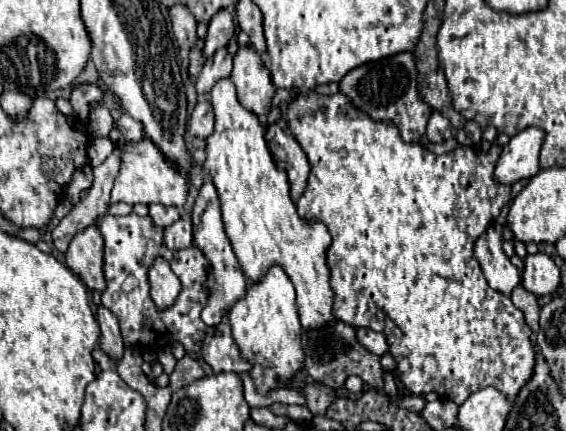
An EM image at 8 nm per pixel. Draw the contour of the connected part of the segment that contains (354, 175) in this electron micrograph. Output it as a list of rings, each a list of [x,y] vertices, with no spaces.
[[[312,89],[300,91],[288,103],[288,127],[310,161],[310,177],[308,177],[306,191],[296,201],[298,215],[302,219],[322,221],[332,235],[332,243],[328,247],[326,261],[330,267],[330,287],[334,289],[334,305],[332,305],[334,317],[338,321],[352,325],[354,329],[368,327],[372,331],[382,331],[388,339],[388,351],[398,361],[398,377],[410,389],[412,395],[426,395],[430,391],[436,391],[440,397],[450,399],[458,405],[458,403],[466,401],[466,397],[470,397],[470,393],[476,393],[478,389],[494,385],[504,395],[516,397],[518,389],[522,389],[522,385],[526,385],[526,381],[530,381],[530,377],[534,375],[536,345],[532,341],[532,331],[526,325],[522,311],[516,309],[508,297],[504,297],[502,293],[488,287],[488,283],[482,275],[482,269],[474,257],[474,243],[478,241],[478,237],[482,237],[482,233],[486,233],[486,229],[500,215],[501,209],[511,200],[511,186],[494,181],[494,165],[498,161],[498,153],[502,151],[502,147],[494,143],[486,153],[482,149],[458,147],[452,153],[446,153],[444,161],[438,161],[438,155],[434,155],[430,149],[426,149],[426,145],[404,143],[400,137],[400,131],[394,123],[370,119],[370,115],[362,113],[362,109],[358,109],[350,101],[350,97],[346,97],[342,93],[320,95]]]

